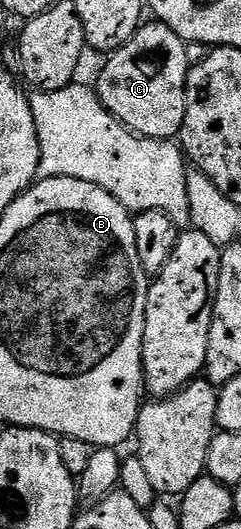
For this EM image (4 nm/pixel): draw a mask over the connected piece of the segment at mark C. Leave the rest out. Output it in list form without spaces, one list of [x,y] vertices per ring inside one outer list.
[[[143,23],[137,31],[115,53],[105,58],[106,66],[98,77],[96,92],[102,105],[119,123],[126,126],[139,137],[151,137],[157,141],[168,141],[177,138],[182,131],[184,111],[186,110],[186,76],[192,68],[192,60],[186,54],[187,42],[176,35],[167,25],[161,23]]]

